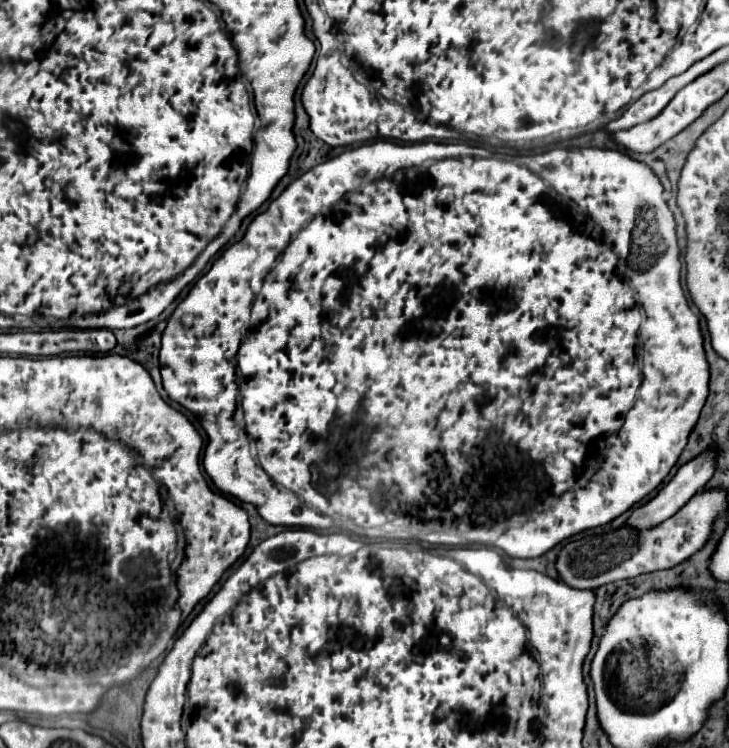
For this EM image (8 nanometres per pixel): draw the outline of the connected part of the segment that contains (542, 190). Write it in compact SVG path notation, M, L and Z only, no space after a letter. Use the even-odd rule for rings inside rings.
M375 139L368 142L367 145L361 145L357 149L345 151L345 153L341 153L341 155L337 155L337 157L333 157L333 159L321 163L321 165L315 165L311 171L307 171L305 175L295 179L275 201L271 201L267 211L259 213L251 221L251 225L247 227L243 239L233 243L213 263L213 267L193 285L189 295L173 311L173 315L171 315L171 319L169 319L169 323L167 323L165 331L163 331L163 345L161 345L161 353L159 353L159 363L161 365L159 367L161 367L161 377L165 381L165 391L167 391L169 399L179 403L181 407L191 411L193 415L197 415L201 427L205 429L205 433L209 437L207 447L205 447L205 455L203 455L203 469L211 477L213 485L221 493L225 493L225 495L231 495L231 497L235 497L235 499L239 499L243 503L255 505L257 513L267 523L323 530L336 527L342 532L363 537L369 536L369 538L373 539L425 541L433 545L459 547L459 545L467 545L467 543L461 537L457 537L455 533L447 533L449 527L453 529L453 527L457 527L461 523L467 523L473 529L475 527L477 529L479 527L495 527L499 523L503 523L507 527L507 525L511 525L511 521L519 521L519 517L527 517L525 521L517 523L515 527L505 529L497 537L497 541L493 545L503 549L509 557L529 559L529 557L543 555L545 551L555 547L559 541L563 541L563 539L567 539L567 537L571 537L571 535L575 535L579 531L605 525L605 523L613 521L615 517L619 517L621 513L625 513L629 507L633 507L637 501L641 501L645 495L649 495L667 477L667 473L671 471L671 467L679 459L683 447L687 445L687 437L689 437L691 429L695 427L695 423L699 419L699 411L701 411L701 407L705 405L705 399L707 399L709 365L707 365L705 351L703 351L703 337L701 337L701 329L699 329L699 319L697 319L697 315L687 305L687 299L685 299L681 283L679 283L679 273L681 273L681 263L679 263L679 247L677 247L677 237L675 237L675 221L673 221L673 215L671 215L667 203L663 201L663 185L659 183L659 179L653 175L653 171L647 165L631 159L625 153L611 151L611 149L553 149L553 151L543 153L543 155L519 157L519 165L517 165L513 161L513 157L503 157L503 155L497 155L497 153L489 153L487 149L469 147L468 144L461 142L440 143L426 141L409 144L398 143L390 139ZM245 323L247 323L247 337L243 339L243 345L239 345L239 341L241 341L239 329ZM301 345L307 345L307 347L303 347L303 349L307 349L307 351L303 351L303 357L301 357L301 353L295 355L295 349L299 349ZM237 349L239 349L239 377L243 377L243 383L240 386L240 398L242 398L240 399L240 404L243 411L245 411L245 419L247 419L247 434L242 427L239 427L239 423L233 419L233 413L235 413L235 407L237 407L237 395L239 395L239 387L237 387ZM605 435L610 435L607 441L611 446L607 455L601 461L601 467L599 467L601 473L593 473L593 477L587 483L579 483L579 479L585 475L585 469L589 467L589 459L593 457L593 451L591 451L591 449L595 449L593 443L597 439L605 437ZM249 437L253 437L253 441L255 441L257 459L253 459L253 455L249 451ZM463 481L511 481L511 485L507 485L507 489L499 489L499 483L489 483L489 493L431 493L431 489L459 489L459 485L463 485Z

